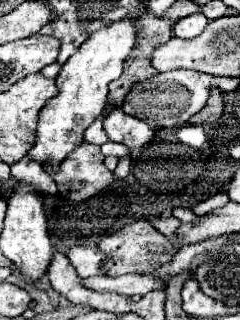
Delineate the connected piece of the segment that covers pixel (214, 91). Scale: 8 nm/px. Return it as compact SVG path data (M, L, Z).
M212 87L205 108L201 112L197 112L195 116L192 116L189 122L191 124L203 124L203 122L218 121L219 116L223 114L223 94L221 92L219 88Z

